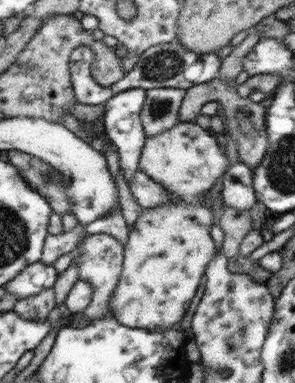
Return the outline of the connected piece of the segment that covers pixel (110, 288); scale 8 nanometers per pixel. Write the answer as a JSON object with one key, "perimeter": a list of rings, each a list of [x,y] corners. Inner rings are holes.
{"perimeter":[[[98,233],[85,236],[83,243],[79,245],[81,255],[77,259],[79,267],[79,281],[87,281],[93,286],[93,297],[91,303],[82,310],[82,315],[85,317],[87,324],[99,320],[105,316],[111,316],[111,296],[115,293],[115,288],[118,287],[118,282],[121,280],[122,265],[125,263],[124,243],[117,238],[105,233]]]}

